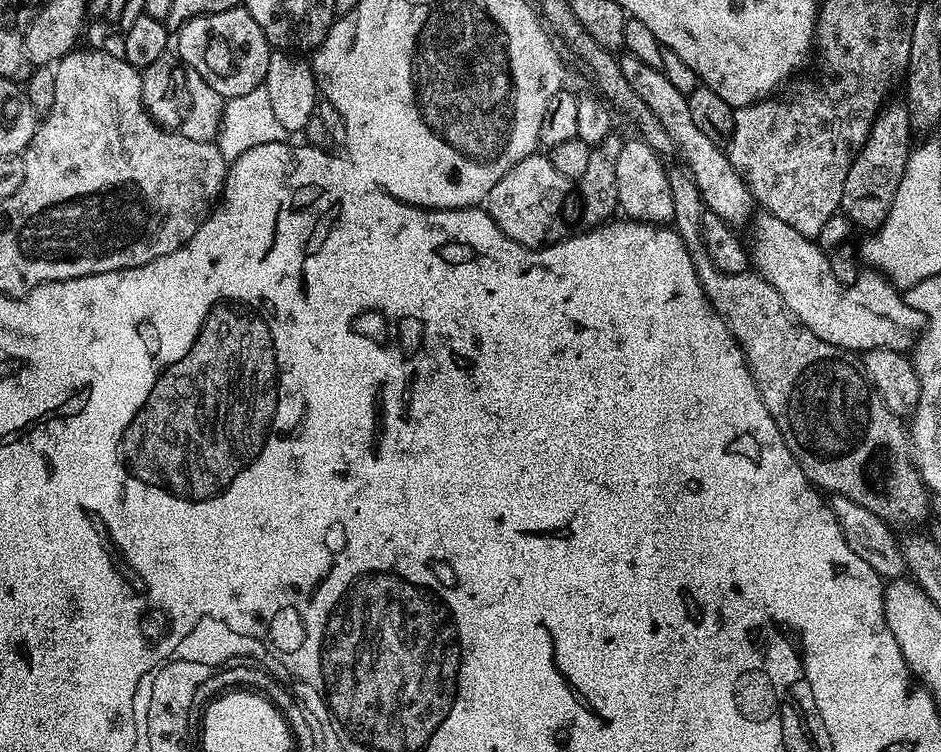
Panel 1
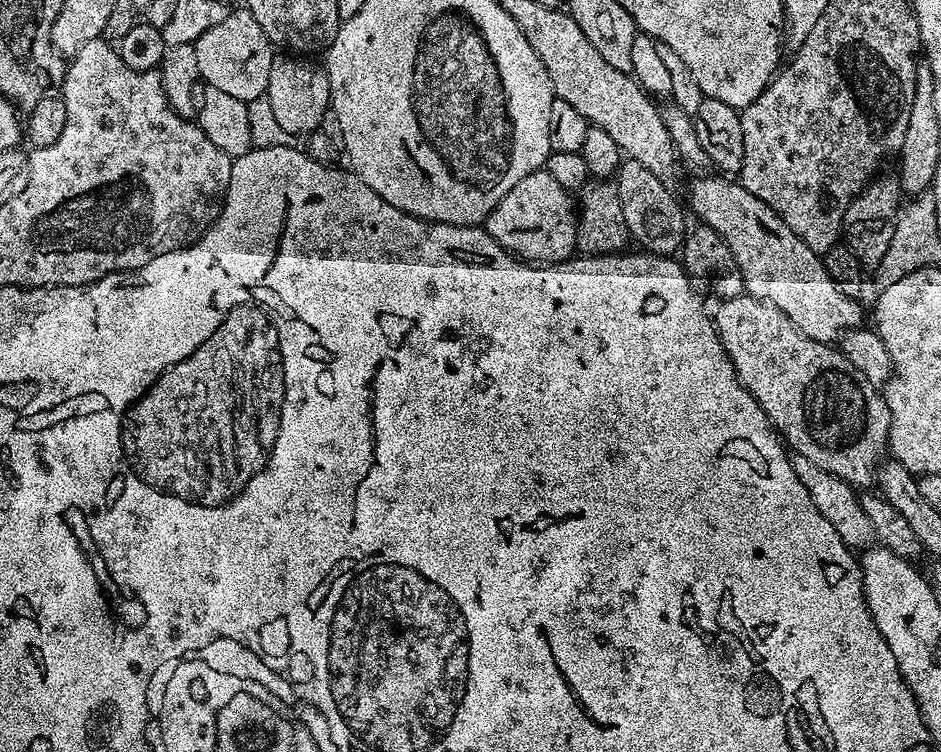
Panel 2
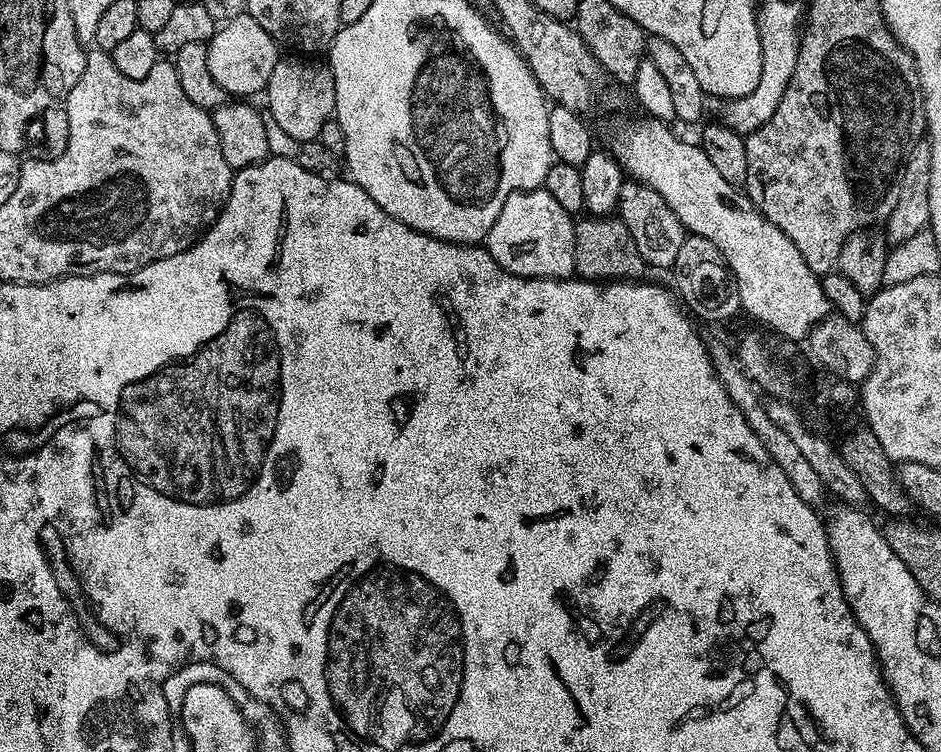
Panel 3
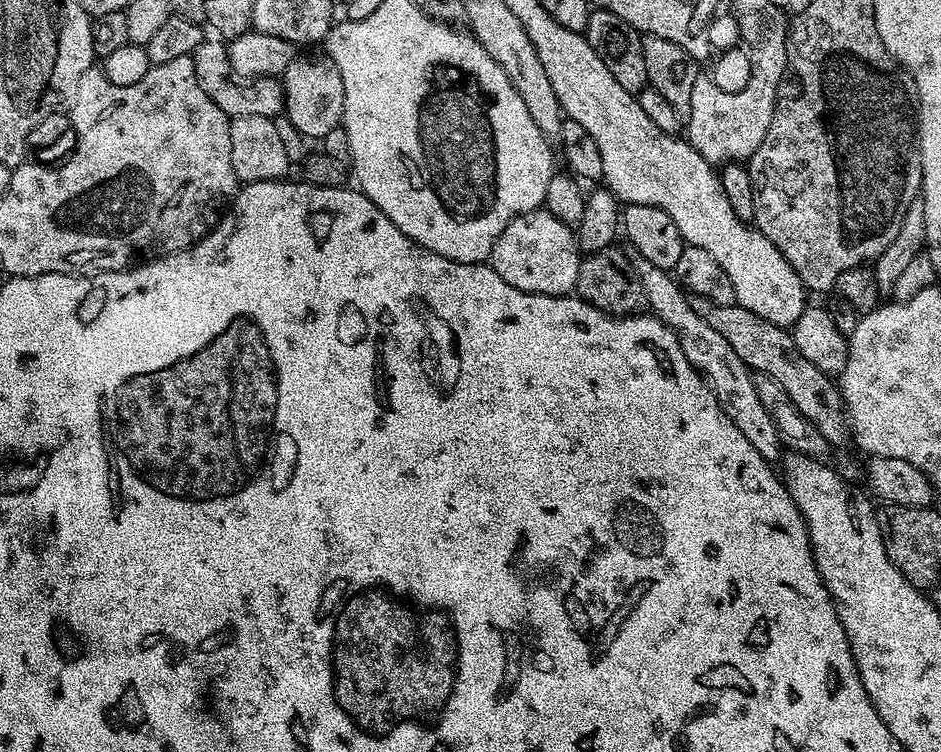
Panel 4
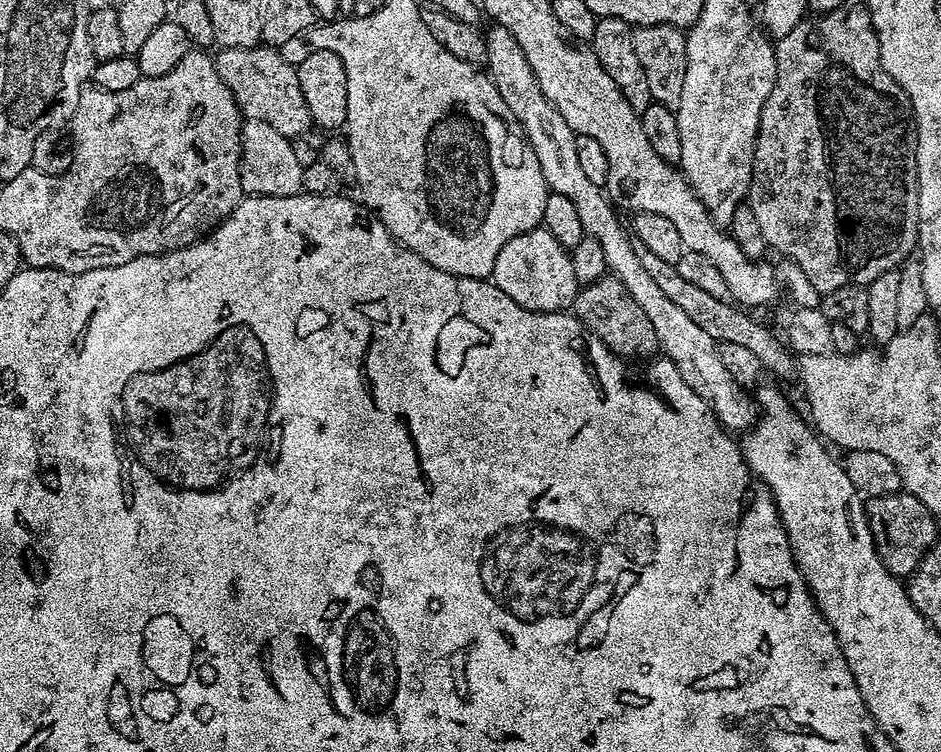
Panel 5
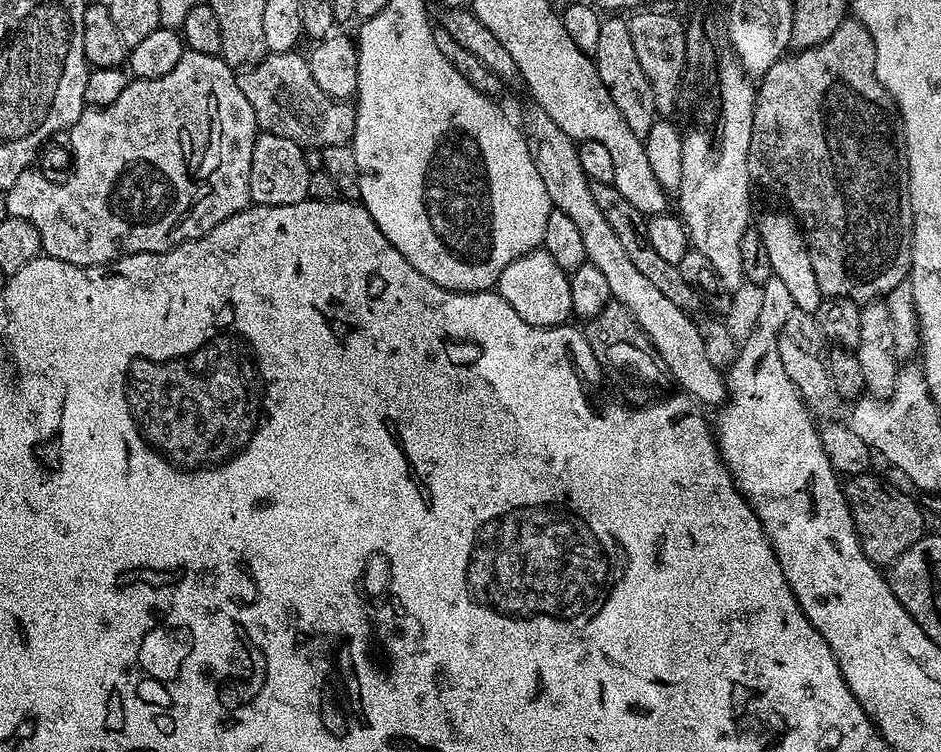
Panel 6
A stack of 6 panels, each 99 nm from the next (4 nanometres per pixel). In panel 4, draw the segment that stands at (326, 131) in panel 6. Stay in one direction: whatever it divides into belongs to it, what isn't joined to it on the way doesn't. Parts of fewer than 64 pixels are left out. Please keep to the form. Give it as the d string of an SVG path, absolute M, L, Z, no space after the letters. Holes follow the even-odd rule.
M206 38L192 52L194 74L210 94L212 101L227 116L271 116L273 118L284 112L284 85L275 76L256 76L252 79L241 79L232 71L228 58L229 45L220 38ZM216 39L216 40L212 40Z

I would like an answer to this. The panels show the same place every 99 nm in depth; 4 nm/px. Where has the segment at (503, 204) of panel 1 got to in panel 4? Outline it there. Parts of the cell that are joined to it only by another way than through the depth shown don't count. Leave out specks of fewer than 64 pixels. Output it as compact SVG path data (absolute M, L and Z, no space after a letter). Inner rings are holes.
M541 206L532 212L514 217L508 223L506 230L502 230L502 234L492 244L490 263L492 269L498 274L498 278L510 282L510 286L514 286L518 290L530 294L567 296L575 293L581 259L582 253L576 244L575 231L569 225L558 222L558 218L554 218L554 214L550 214Z

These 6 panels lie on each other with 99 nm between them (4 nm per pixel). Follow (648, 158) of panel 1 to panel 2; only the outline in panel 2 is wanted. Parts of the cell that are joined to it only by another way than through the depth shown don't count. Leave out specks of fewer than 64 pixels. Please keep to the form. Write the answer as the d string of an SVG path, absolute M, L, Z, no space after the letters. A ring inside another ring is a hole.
M625 159L616 170L614 183L618 190L618 198L622 202L622 218L628 227L629 237L636 240L643 251L653 256L671 257L681 251L684 242L686 223L685 209L675 200L673 191L654 178L654 174L642 166L642 162Z

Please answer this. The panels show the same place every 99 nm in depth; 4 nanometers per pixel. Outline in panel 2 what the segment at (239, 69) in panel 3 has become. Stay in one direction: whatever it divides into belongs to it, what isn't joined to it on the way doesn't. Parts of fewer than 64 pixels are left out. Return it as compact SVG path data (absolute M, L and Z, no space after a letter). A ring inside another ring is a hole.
M247 8L231 11L224 21L202 34L192 49L197 75L203 81L205 79L209 87L247 104L261 99L267 93L274 52L265 38L265 32Z

